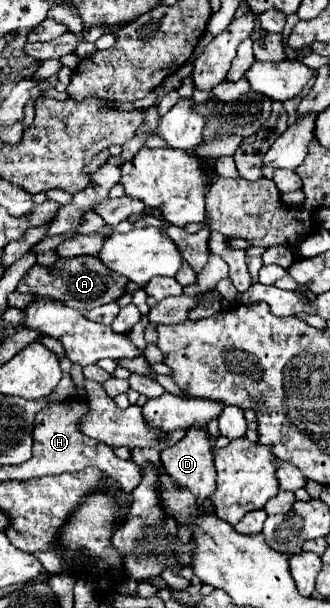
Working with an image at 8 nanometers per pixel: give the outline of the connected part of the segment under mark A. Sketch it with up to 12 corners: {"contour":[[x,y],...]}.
{"contour":[[98,257],[30,267],[16,291],[88,311],[122,297],[126,277]]}

